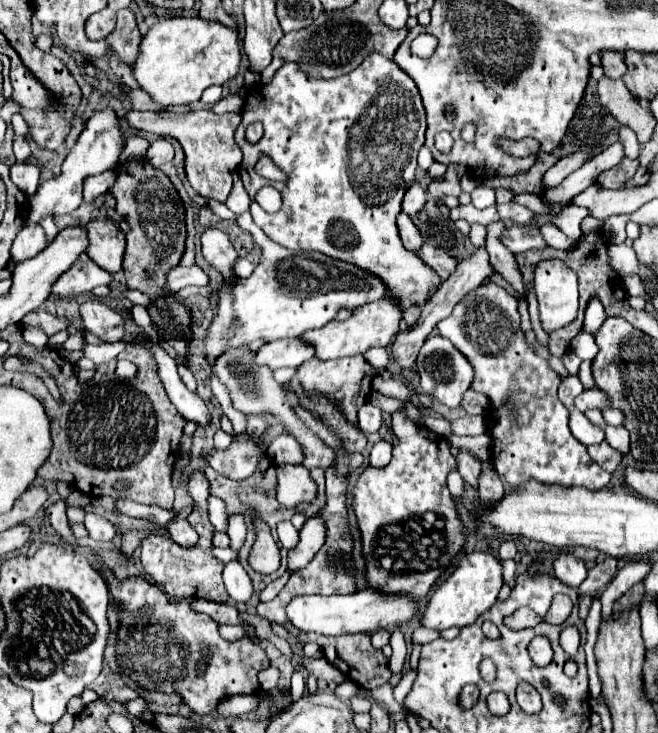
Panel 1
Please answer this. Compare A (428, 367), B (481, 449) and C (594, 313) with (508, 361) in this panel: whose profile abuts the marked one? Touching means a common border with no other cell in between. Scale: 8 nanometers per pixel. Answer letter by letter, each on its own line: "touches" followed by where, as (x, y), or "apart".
A: touches (464, 354)
B: touches (492, 445)
C: apart

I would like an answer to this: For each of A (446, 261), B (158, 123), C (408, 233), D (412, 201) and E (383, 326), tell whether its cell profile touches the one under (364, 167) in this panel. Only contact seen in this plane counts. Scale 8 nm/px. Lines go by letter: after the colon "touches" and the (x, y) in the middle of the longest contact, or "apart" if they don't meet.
A: touches (429, 266)
B: touches (237, 144)
C: touches (400, 237)
D: touches (404, 193)
E: touches (394, 302)

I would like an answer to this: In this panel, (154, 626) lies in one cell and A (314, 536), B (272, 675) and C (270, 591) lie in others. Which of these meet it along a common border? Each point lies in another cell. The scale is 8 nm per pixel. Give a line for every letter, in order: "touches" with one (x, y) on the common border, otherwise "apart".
A: apart
B: touches (258, 677)
C: apart

